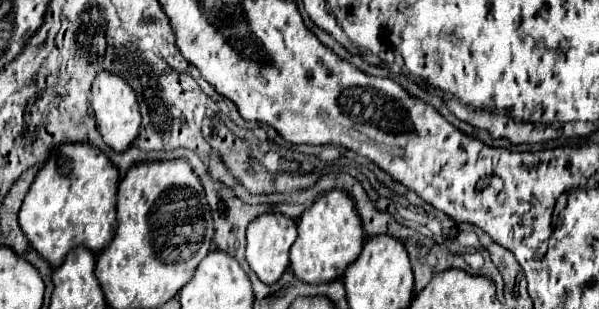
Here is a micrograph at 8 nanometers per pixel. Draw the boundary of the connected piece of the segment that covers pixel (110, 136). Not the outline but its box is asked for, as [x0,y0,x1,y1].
[92,71,140,151]

